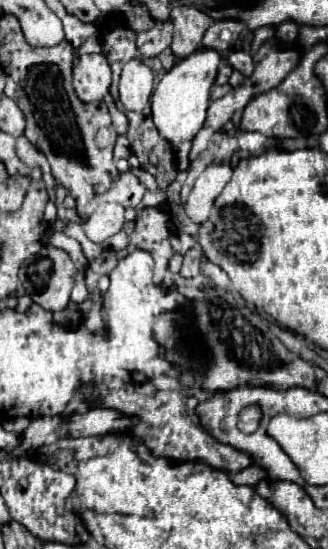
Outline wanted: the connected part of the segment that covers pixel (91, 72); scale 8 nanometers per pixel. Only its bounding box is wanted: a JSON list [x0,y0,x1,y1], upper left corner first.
[73,54,111,102]

